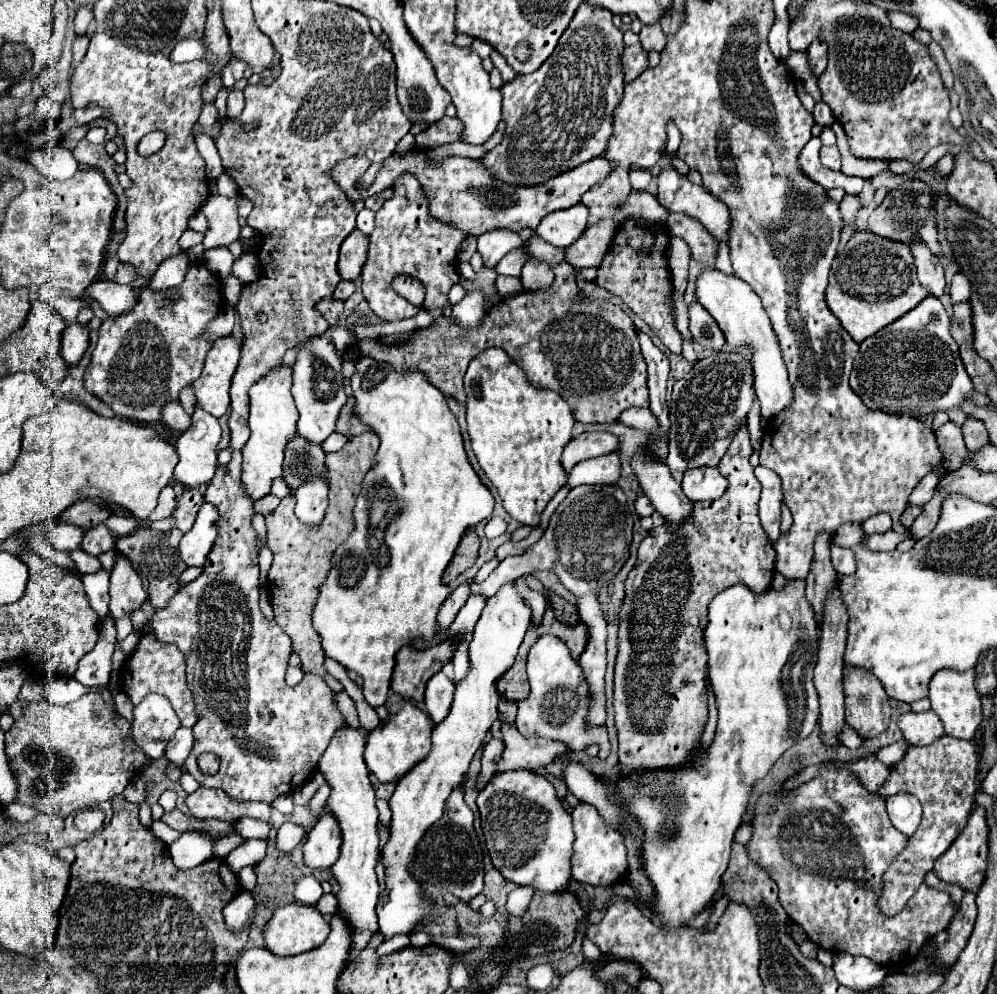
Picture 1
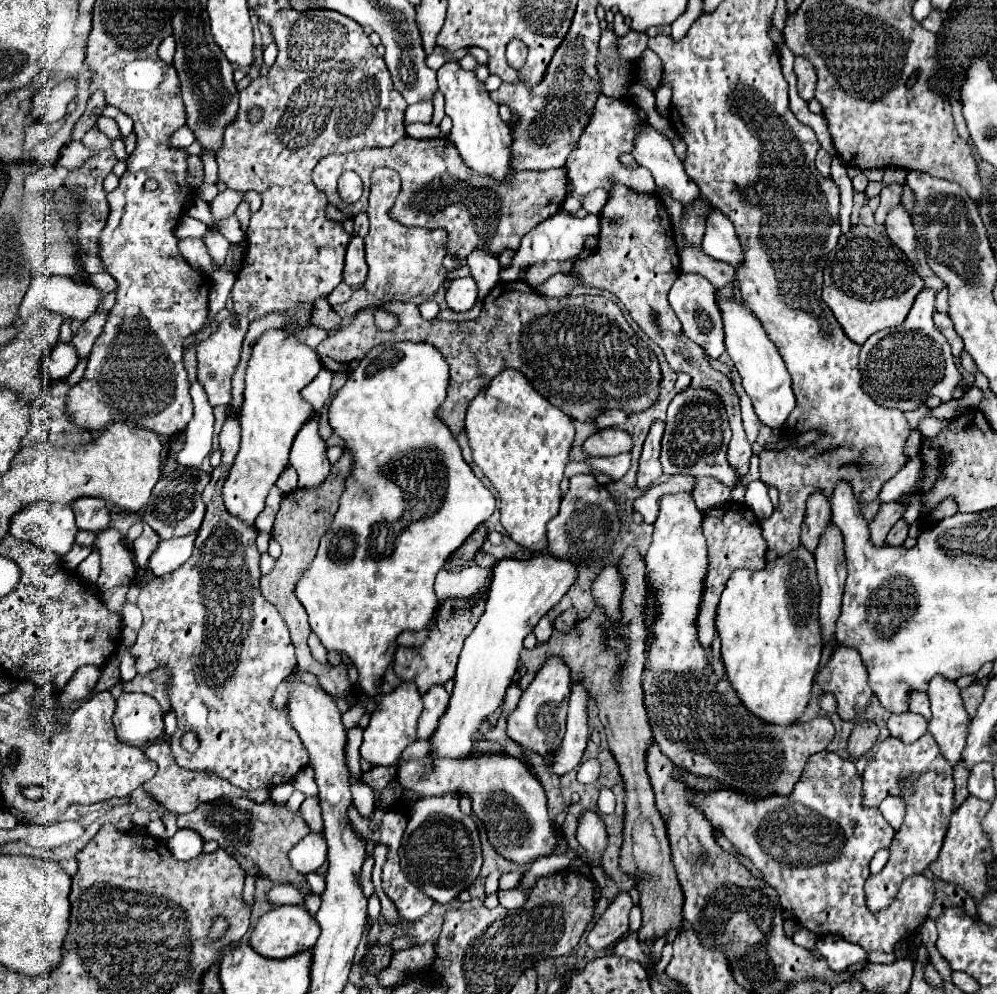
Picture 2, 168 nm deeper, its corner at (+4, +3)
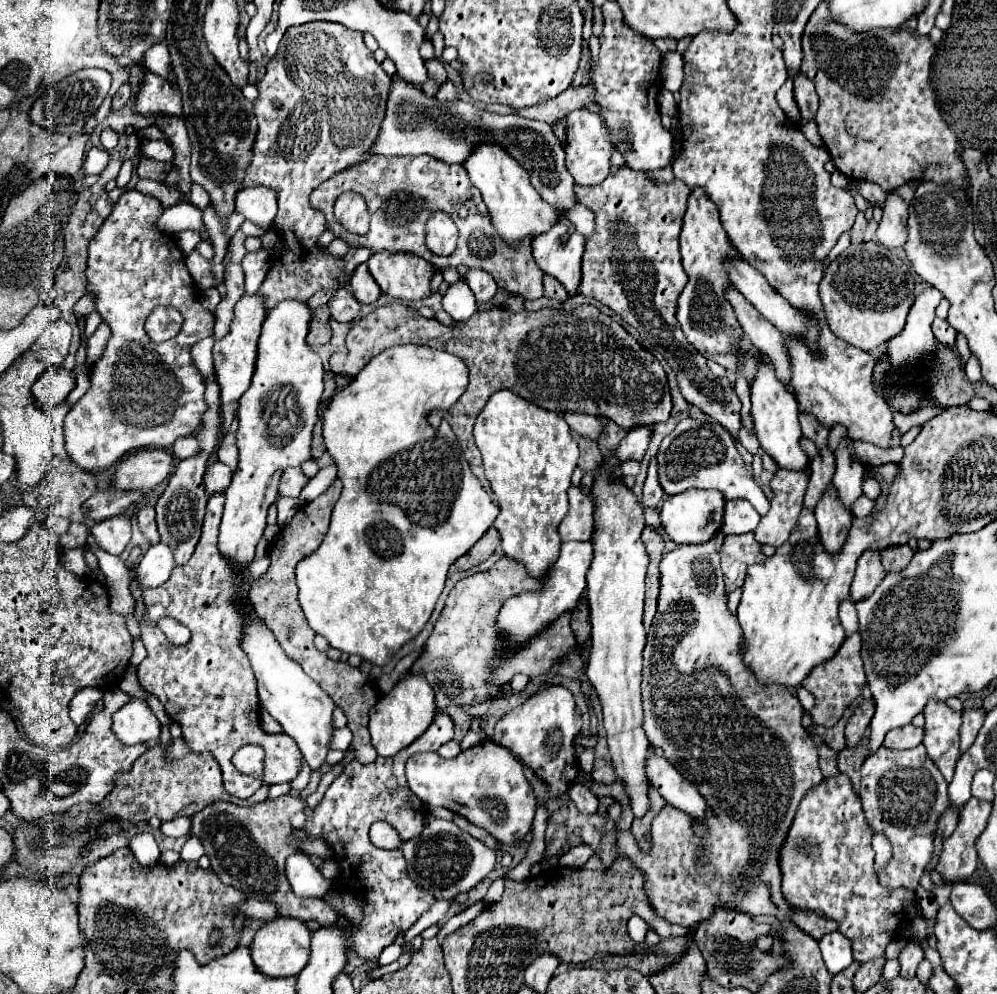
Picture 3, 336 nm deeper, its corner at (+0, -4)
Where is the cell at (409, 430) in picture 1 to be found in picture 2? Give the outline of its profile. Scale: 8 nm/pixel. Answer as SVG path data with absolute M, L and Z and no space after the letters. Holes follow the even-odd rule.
M393 340L393 342L385 342L385 344L371 348L367 352L367 356L359 362L359 366L349 374L349 380L345 382L345 386L341 390L337 390L337 394L331 398L331 404L329 404L329 424L331 424L333 432L339 434L339 438L345 442L345 450L349 450L353 454L353 468L351 468L351 474L345 480L345 488L343 488L343 494L339 498L339 510L333 518L333 524L331 524L329 532L321 538L315 560L301 574L301 578L295 586L295 594L297 594L299 602L303 604L303 608L307 610L311 630L319 636L323 646L327 650L335 650L339 654L345 654L353 662L353 666L359 670L357 686L361 690L361 704L353 706L353 708L349 708L347 712L341 714L341 718L343 718L341 722L343 722L345 730L351 730L353 726L357 726L359 718L365 714L363 702L367 702L367 700L371 700L379 694L379 680L385 676L387 666L393 662L393 656L395 656L395 650L397 650L397 636L405 630L423 630L431 622L431 612L435 612L435 604L437 604L433 582L435 582L437 572L443 568L445 560L475 532L475 528L479 524L489 520L493 510L495 510L493 494L473 474L471 466L461 456L461 448L459 448L455 436L449 432L449 428L435 414L437 406L441 406L443 400L445 400L447 386L449 386L449 364L443 358L443 354L437 348L433 348L433 344L411 342L411 340L405 340L405 342Z

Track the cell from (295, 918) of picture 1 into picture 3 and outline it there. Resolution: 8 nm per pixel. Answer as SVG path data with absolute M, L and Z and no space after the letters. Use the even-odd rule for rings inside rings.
M279 915L273 921L267 921L255 933L255 939L251 943L251 957L253 957L255 967L263 975L291 977L291 975L299 975L299 971L303 971L303 967L307 965L307 959L311 955L309 943L311 943L311 931L307 929L307 925L303 921Z

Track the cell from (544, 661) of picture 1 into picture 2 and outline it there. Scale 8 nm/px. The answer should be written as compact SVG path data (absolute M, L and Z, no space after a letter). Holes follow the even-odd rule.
M549 660L523 692L517 708L507 714L507 736L541 758L551 758L559 750L565 734L569 694L569 668L561 660Z

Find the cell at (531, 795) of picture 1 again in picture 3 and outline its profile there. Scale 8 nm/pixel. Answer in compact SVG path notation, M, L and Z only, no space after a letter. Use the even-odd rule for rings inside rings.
M495 741L479 743L467 751L461 751L453 759L443 759L437 753L417 753L409 757L407 761L407 781L411 791L427 805L427 807L445 807L457 815L463 815L473 825L487 829L501 845L513 845L519 847L525 837L533 829L533 817L537 809L537 799L533 795L533 789L523 773L523 765L519 759L511 755L505 747L497 745Z

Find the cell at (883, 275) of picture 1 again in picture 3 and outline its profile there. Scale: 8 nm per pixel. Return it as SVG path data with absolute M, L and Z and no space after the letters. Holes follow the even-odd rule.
M875 241L849 245L843 251L843 255L835 259L835 263L829 263L819 287L819 295L821 295L831 331L853 347L859 347L863 351L873 351L903 331L907 313L915 301L915 269L911 267L907 259L901 259L891 249L879 251Z

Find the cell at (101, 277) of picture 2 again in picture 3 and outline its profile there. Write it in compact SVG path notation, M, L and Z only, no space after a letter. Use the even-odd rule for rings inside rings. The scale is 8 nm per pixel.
M85 293L73 307L75 315L89 315L93 311L95 311L95 295L91 295L91 293Z

